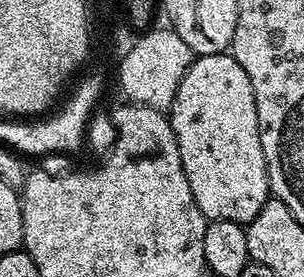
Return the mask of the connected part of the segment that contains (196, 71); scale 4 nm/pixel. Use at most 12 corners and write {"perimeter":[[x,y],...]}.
{"perimeter":[[227,52],[197,56],[170,120],[207,220],[266,200],[254,87]]}

